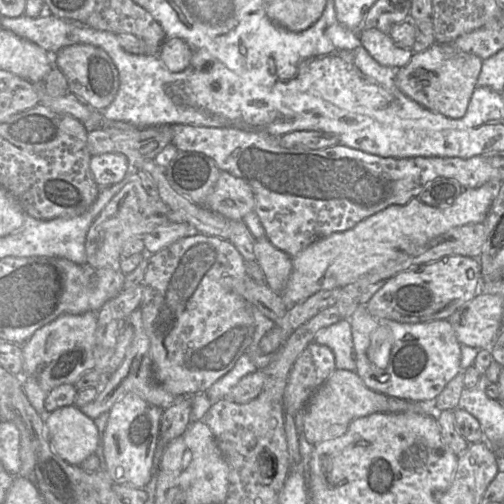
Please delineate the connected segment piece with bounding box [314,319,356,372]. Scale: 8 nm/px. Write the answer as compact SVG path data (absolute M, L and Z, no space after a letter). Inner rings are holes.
M341 320L320 329L314 342L325 345L333 351L337 369L356 371L352 329L348 320Z

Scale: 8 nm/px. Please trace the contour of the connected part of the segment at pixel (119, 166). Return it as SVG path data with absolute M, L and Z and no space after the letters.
M102 153L91 156L89 167L97 185L104 188L121 182L130 164L123 154Z

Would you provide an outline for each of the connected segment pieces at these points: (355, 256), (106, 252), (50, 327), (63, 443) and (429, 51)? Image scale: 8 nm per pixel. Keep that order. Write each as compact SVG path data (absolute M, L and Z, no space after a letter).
M487 183L477 188L467 188L446 208L437 208L425 204L419 198L413 198L404 205L391 205L365 218L351 229L335 232L320 238L293 257L292 272L285 288L280 294L289 309L295 304L306 300L320 290L342 288L366 273L398 259L406 259L420 254L430 241L448 230L467 224L483 222L498 194L498 184Z
M134 179L125 184L121 190L115 194L107 205L102 209L99 215L91 223L85 240L86 264L93 268L114 268L118 269L117 265L121 258L121 249L123 244L134 236L143 236L151 232L156 226L165 224L167 222L174 222L170 220L171 209L163 202L159 196L154 198L150 196L139 179Z
M97 312L64 314L38 329L22 345L23 372L21 377L31 376L47 393L62 384L75 384L87 371L94 369Z
M75 405L64 406L43 416L53 450L72 465L95 454L99 433L95 421Z
M434 43L397 70L398 89L421 106L452 119L462 118L477 87L483 59L451 44Z

